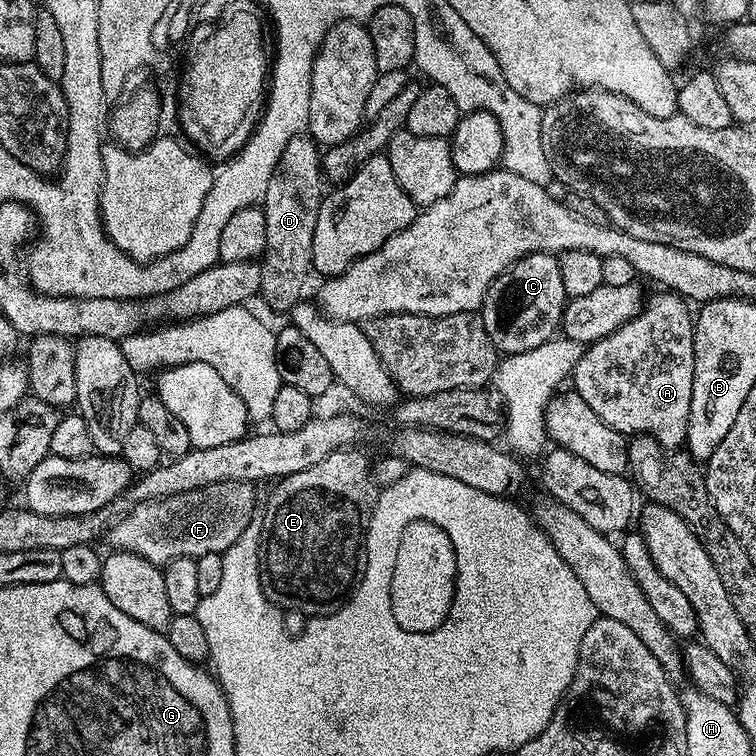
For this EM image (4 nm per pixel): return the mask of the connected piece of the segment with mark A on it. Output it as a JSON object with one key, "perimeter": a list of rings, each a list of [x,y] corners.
{"perimeter":[[[656,290],[645,299],[640,312],[630,322],[608,336],[587,345],[584,357],[570,375],[571,387],[614,430],[624,437],[649,436],[664,448],[685,447],[686,426],[690,418],[690,390],[694,390],[694,316],[685,297],[675,292]]]}

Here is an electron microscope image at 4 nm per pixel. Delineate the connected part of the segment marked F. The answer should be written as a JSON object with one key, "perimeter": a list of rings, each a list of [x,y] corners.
{"perimeter":[[[246,480],[211,484],[181,496],[165,496],[162,500],[144,500],[127,509],[128,516],[115,521],[106,533],[108,548],[146,558],[151,564],[166,565],[183,556],[224,553],[253,523],[256,492]]]}

